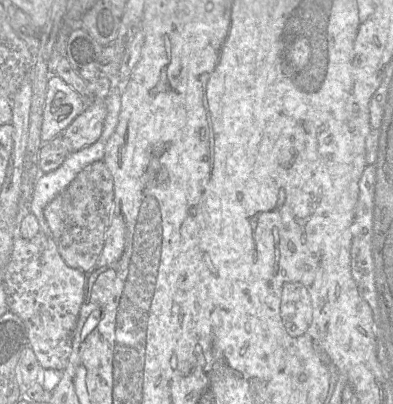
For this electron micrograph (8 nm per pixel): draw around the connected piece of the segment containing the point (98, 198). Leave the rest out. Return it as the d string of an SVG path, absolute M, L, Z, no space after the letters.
M95 161L79 172L61 194L64 218L57 250L69 267L87 273L95 266L105 243L113 211L113 177L104 161Z

